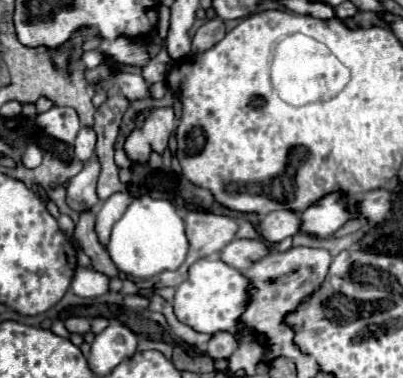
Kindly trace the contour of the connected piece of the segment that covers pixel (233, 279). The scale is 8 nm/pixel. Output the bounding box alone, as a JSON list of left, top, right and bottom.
[173,257,255,337]

